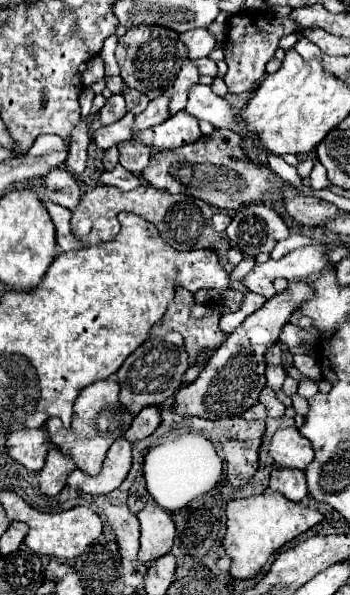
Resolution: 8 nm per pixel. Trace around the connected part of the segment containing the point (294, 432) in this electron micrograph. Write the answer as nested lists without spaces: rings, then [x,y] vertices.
[[[295,426],[277,430],[275,436],[271,438],[269,452],[281,468],[305,470],[313,460],[311,442],[305,440]]]

